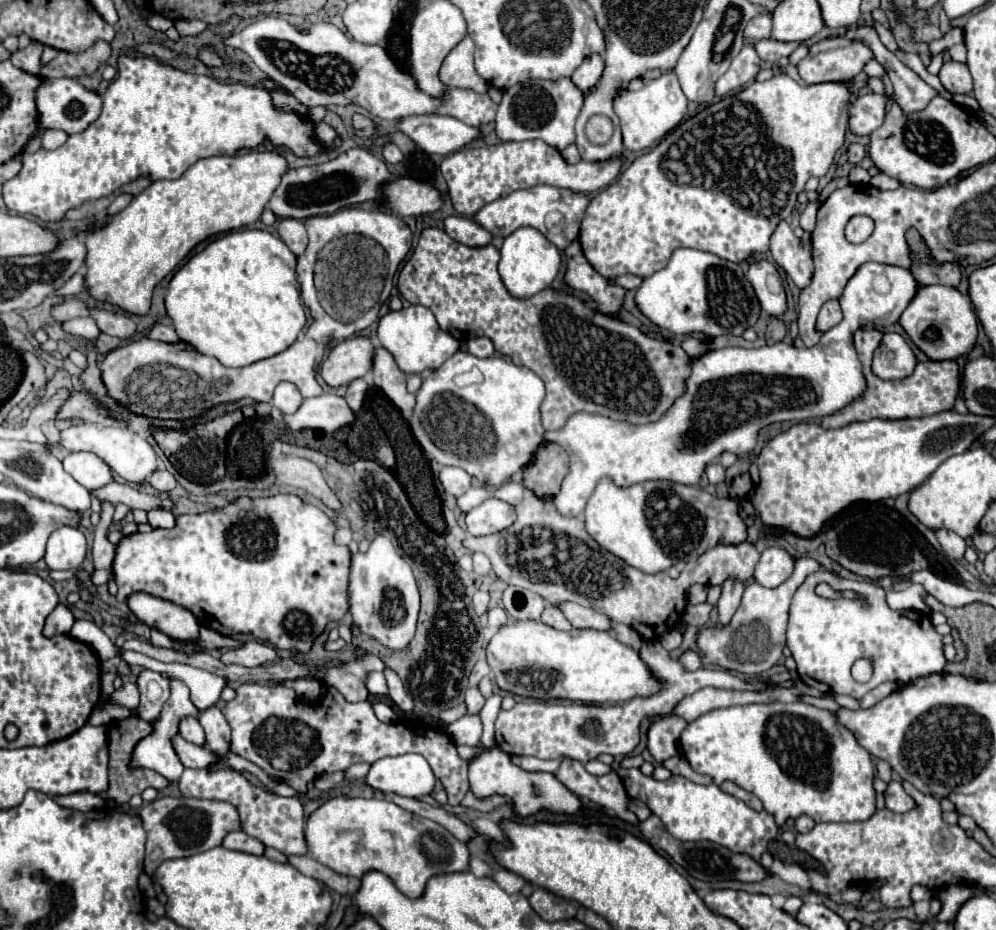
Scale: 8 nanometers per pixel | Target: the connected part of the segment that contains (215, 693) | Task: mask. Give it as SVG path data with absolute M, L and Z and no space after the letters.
M125 651L123 659L129 665L141 665L145 669L165 673L171 679L181 679L189 687L191 701L199 711L213 707L219 701L221 689L227 685L227 679L217 677L209 671L185 665L185 663L161 663L157 659L151 659L151 657L147 657L143 653L135 653L135 651Z

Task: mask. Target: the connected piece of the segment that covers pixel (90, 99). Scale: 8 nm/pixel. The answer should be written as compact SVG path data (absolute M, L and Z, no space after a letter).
M41 79L41 85L35 91L37 109L41 113L41 125L45 129L63 129L69 135L87 129L101 113L101 97L93 91L87 91L75 79Z

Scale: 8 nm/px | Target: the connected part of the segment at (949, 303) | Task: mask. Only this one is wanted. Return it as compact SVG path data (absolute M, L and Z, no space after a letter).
M921 285L909 307L903 311L899 323L907 331L911 341L931 361L967 357L973 351L979 333L979 323L973 313L971 301L961 295L955 287L945 285Z

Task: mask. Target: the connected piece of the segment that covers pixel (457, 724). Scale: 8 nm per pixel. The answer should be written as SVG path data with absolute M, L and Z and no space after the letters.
M463 715L461 719L447 725L447 735L455 745L479 745L481 741L481 719L477 715Z

